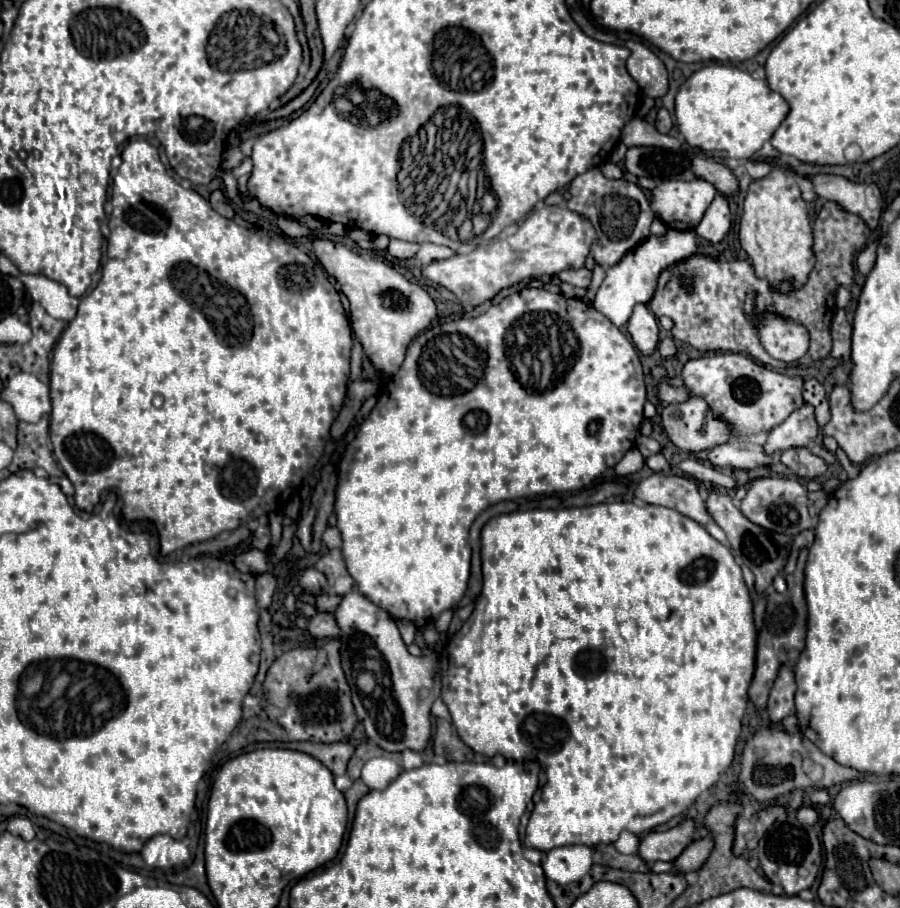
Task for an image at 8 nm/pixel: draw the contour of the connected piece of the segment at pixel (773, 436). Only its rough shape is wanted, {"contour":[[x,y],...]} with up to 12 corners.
{"contour":[[798,408],[764,442],[764,454],[806,448],[818,434],[814,408]]}

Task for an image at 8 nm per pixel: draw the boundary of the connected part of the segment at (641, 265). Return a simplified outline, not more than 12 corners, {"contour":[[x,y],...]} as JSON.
{"contour":[[696,232],[648,236],[606,270],[592,306],[622,326],[664,268],[696,254]]}

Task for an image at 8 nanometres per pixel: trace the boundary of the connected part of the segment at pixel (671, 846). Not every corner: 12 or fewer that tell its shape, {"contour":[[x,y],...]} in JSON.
{"contour":[[694,822],[642,838],[638,856],[672,862],[690,842]]}

